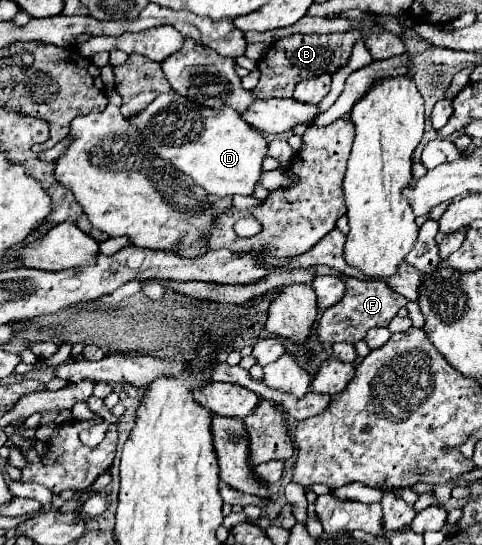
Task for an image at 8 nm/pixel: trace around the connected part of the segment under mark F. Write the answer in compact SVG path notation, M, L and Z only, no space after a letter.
M341 276L347 290L344 297L335 305L329 307L319 319L319 342L329 343L333 345L338 342L351 343L359 342L365 338L369 328L375 326L387 326L391 322L391 318L397 316L397 310L401 306L407 304L407 298L403 298L401 294L395 294L395 290L391 290L391 286L383 280L375 282L375 280L359 280L359 278L351 278L351 276Z

